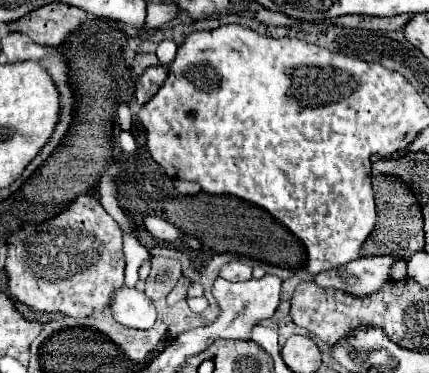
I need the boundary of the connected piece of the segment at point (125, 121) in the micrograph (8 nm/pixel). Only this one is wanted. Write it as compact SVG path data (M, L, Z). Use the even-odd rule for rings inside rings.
M120 104L116 114L118 114L118 120L120 120L120 128L130 130L132 128L132 112L130 112L128 104Z

